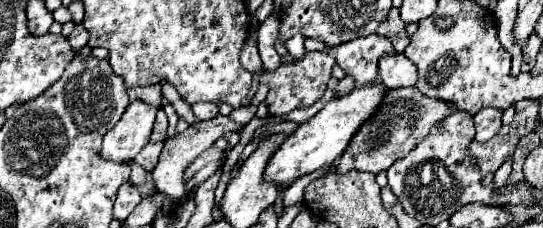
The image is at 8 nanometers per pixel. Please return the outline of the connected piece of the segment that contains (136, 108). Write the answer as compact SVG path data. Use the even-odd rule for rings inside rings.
M131 101L117 125L107 131L101 145L101 157L115 163L133 161L149 141L157 109L159 107L149 107L143 101Z

